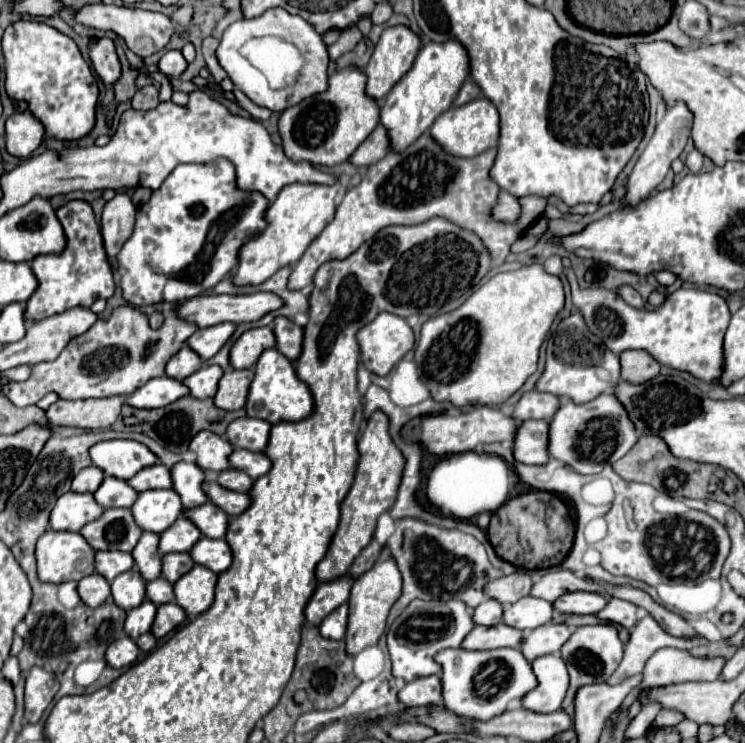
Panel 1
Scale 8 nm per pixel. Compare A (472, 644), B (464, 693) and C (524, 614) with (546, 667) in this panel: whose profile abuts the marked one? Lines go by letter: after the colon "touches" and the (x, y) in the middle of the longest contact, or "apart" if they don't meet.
A: apart
B: touches (535, 685)
C: apart

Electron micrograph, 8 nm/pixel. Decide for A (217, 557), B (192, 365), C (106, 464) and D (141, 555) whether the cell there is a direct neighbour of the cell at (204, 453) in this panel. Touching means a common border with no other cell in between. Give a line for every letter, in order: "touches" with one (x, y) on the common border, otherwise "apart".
A: apart
B: apart
C: apart
D: apart

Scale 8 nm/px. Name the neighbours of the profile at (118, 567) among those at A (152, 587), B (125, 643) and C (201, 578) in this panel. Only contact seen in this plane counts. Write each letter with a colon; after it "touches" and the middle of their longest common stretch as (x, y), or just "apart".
A: apart
B: apart
C: apart

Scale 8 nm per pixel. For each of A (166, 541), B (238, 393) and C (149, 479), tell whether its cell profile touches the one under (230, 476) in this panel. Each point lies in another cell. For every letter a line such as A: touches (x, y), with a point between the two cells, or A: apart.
A: apart
B: apart
C: apart

